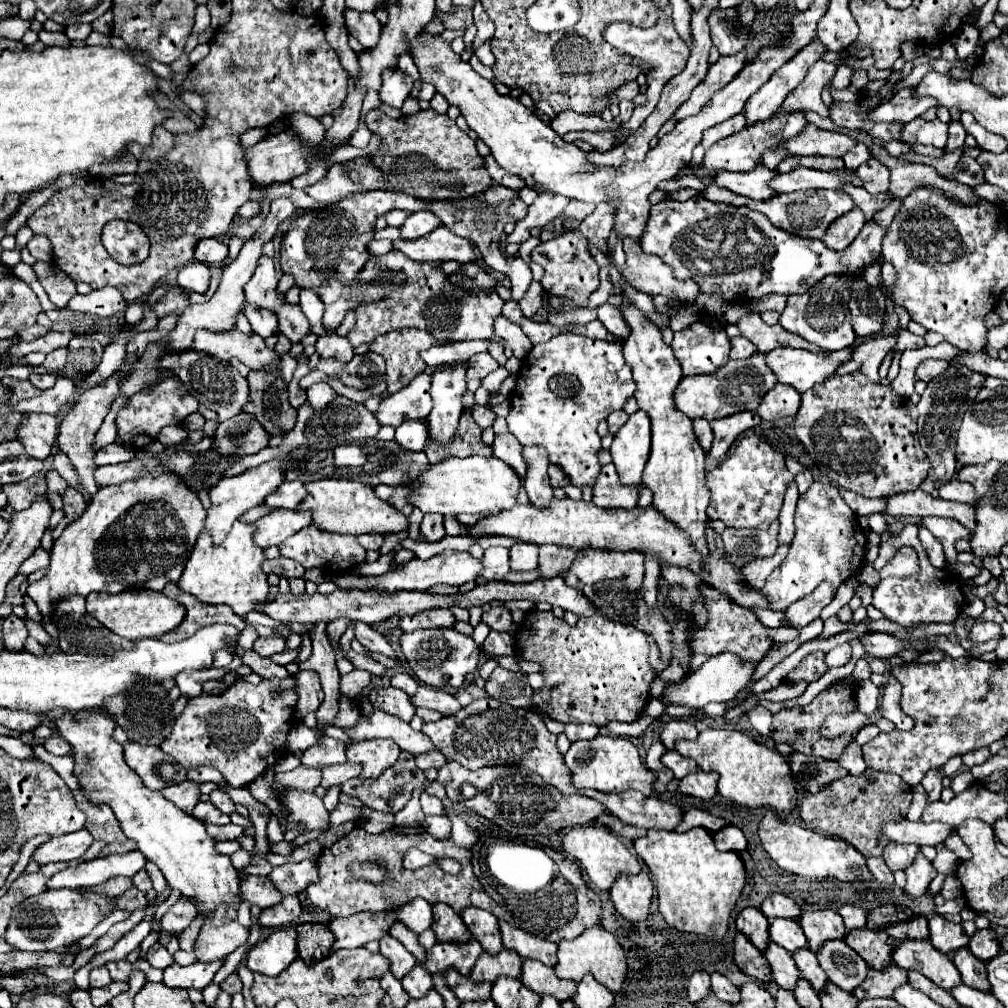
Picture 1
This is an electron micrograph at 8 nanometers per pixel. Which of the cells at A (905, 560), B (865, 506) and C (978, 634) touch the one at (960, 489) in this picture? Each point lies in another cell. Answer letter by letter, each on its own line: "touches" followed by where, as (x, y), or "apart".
A: apart
B: apart
C: apart

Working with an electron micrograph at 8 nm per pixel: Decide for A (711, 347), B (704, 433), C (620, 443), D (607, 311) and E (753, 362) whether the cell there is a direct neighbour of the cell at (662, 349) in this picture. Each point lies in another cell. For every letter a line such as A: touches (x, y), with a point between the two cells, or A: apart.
A: touches (677, 359)
B: touches (697, 437)
C: touches (650, 441)
D: touches (625, 322)
E: touches (675, 402)

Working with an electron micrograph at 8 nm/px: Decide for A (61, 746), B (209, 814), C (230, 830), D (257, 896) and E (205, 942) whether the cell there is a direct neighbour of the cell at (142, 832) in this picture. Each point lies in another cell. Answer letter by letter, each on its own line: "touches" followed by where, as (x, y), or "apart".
A: touches (68, 742)
B: touches (197, 818)
C: touches (209, 833)
D: touches (238, 888)
E: touches (225, 910)

